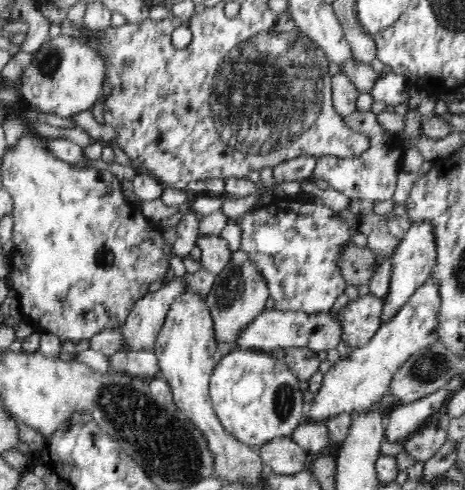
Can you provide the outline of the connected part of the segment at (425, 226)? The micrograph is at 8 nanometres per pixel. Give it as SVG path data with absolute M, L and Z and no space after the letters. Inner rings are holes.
M417 219L412 223L404 238L400 240L400 245L391 259L392 275L390 279L390 289L383 299L382 323L392 319L409 297L418 290L430 277L432 277L435 266L438 264L439 243L436 239L436 227L433 219Z

